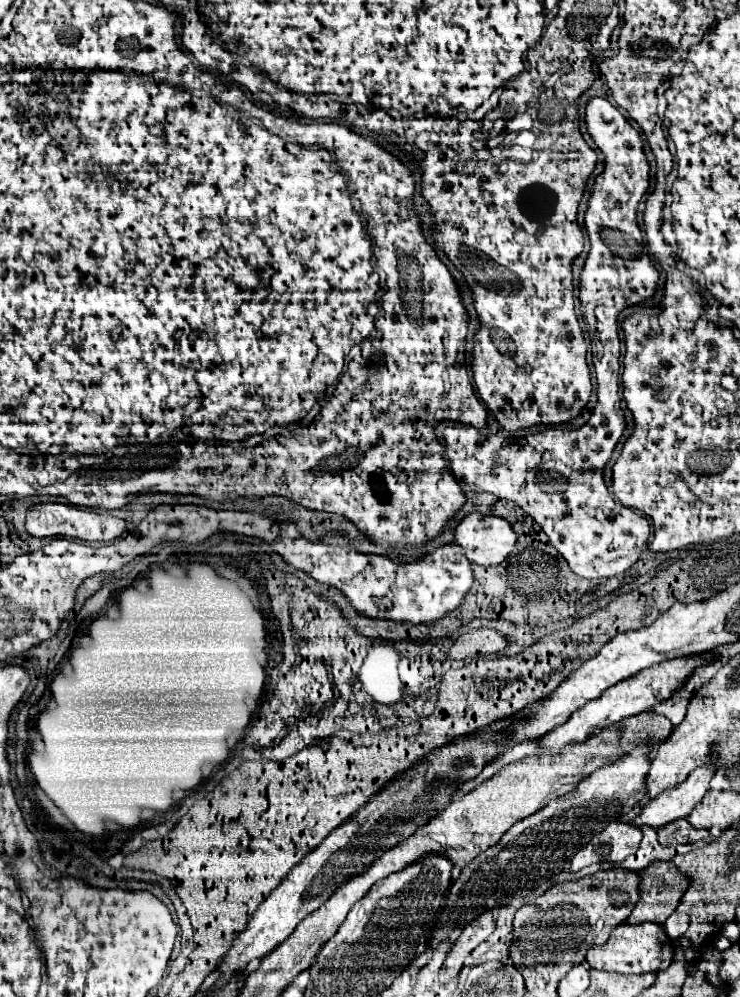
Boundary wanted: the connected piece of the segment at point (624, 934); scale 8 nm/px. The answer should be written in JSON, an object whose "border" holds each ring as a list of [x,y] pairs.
{"border":[[[621,923],[609,937],[607,943],[599,945],[599,947],[591,947],[587,957],[587,963],[593,969],[599,971],[615,971],[615,973],[625,973],[625,975],[639,975],[639,973],[657,973],[657,969],[669,965],[669,961],[663,961],[659,957],[659,949],[661,945],[669,945],[671,947],[671,939],[665,935],[663,925],[657,923]]]}

